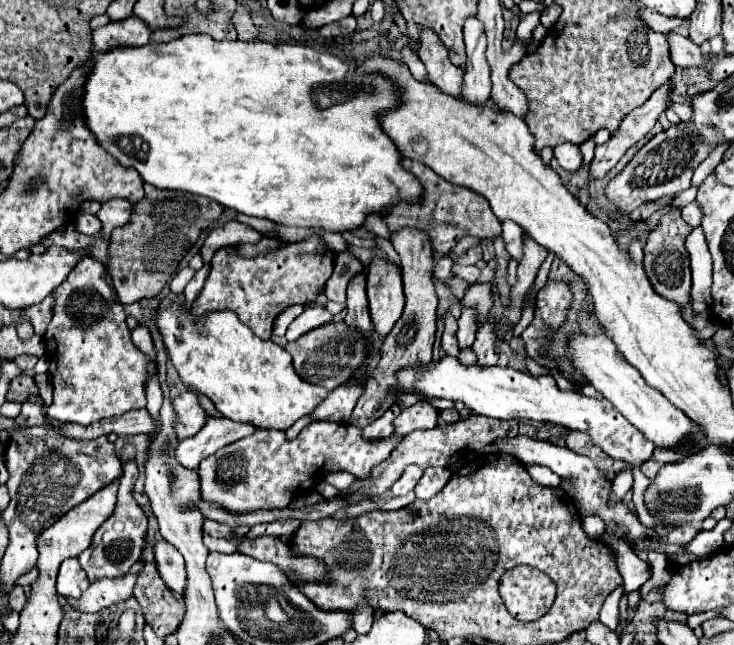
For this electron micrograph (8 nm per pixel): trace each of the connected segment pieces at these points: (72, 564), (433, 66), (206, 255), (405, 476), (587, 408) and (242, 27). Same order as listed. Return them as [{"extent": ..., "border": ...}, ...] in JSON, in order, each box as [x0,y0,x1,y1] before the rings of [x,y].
[{"extent":[57,558,89,598],"border":[[[67,558],[63,560],[57,576],[57,592],[59,596],[69,596],[69,598],[79,598],[89,586],[85,570],[79,566],[77,558]]]},{"extent":[419,28,463,98],"border":[[[425,28],[421,34],[419,58],[425,64],[431,82],[445,94],[459,98],[459,90],[463,86],[463,70],[451,64],[447,56],[447,48],[439,42],[439,38],[429,28]]]},{"extent":[199,220,263,264],"border":[[[231,220],[231,222],[225,222],[225,224],[221,224],[221,226],[211,230],[211,234],[205,238],[199,254],[201,254],[203,262],[209,264],[213,254],[215,254],[215,250],[219,250],[223,246],[229,246],[229,244],[247,244],[247,242],[249,244],[257,244],[261,238],[263,236],[257,230],[253,230],[251,226],[245,226],[241,222]]]},{"extent":[391,466,423,496],"border":[[[407,466],[407,470],[403,470],[401,478],[391,486],[393,496],[401,496],[401,494],[411,492],[421,476],[423,476],[423,468],[419,468],[419,466]]]},{"extent":[397,356,655,466],"border":[[[445,356],[443,360],[431,364],[417,364],[397,374],[399,384],[407,390],[415,390],[423,396],[447,398],[447,400],[461,400],[467,408],[475,410],[477,414],[499,418],[499,420],[531,420],[531,422],[547,422],[561,426],[565,430],[579,430],[587,432],[607,456],[615,460],[623,460],[629,466],[641,466],[647,462],[655,450],[655,446],[637,430],[633,428],[617,410],[611,406],[609,400],[595,400],[585,394],[577,394],[571,390],[561,390],[553,376],[531,376],[521,370],[501,368],[501,366],[463,366],[457,358]]]},{"extent":[233,4,257,40],"border":[[[237,4],[237,10],[233,14],[233,24],[237,28],[239,40],[255,40],[257,38],[257,28],[253,26],[245,4]]]}]

